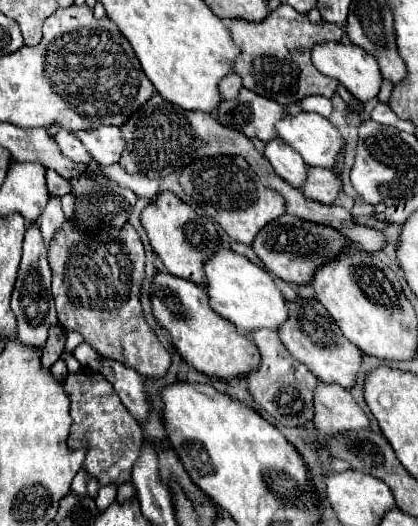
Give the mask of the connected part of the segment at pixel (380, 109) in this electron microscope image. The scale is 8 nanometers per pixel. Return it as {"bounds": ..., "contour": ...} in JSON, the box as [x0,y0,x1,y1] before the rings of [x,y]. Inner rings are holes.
{"bounds":[372,104,402,128],"contour":[[[378,104],[372,110],[372,120],[374,122],[382,122],[382,124],[390,124],[390,126],[396,126],[396,128],[400,128],[400,124],[402,124],[402,120],[392,114],[392,110],[390,110],[388,104]]]}

